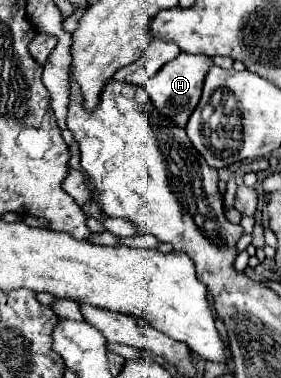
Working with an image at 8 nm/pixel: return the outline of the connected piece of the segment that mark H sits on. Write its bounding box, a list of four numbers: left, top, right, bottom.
[145,53,213,127]

